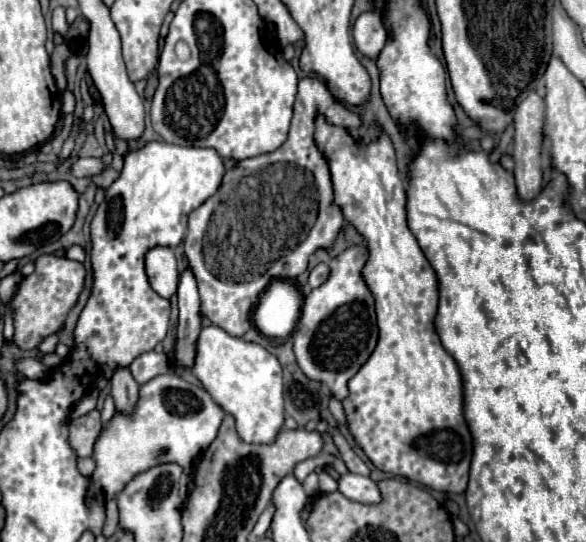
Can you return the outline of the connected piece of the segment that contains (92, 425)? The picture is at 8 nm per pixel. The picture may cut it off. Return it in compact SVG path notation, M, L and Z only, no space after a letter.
M97 409L71 421L69 443L79 457L91 457L93 455L93 447L101 435L101 429L103 429L103 423L101 423L101 413Z

